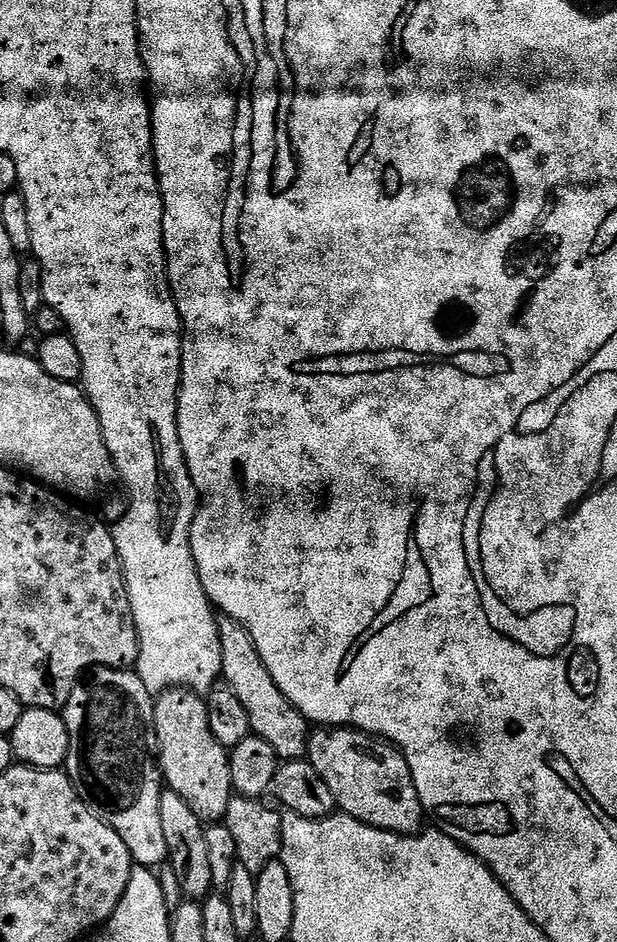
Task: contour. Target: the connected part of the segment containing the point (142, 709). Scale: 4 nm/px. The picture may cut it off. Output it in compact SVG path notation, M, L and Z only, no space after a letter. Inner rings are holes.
M93 668L76 681L62 710L66 730L70 734L66 771L77 794L92 807L97 816L101 816L114 829L122 842L126 842L126 850L130 850L133 861L141 868L153 870L159 869L159 864L163 865L168 859L162 817L158 814L162 773L154 726L155 709L153 693L142 686L142 678L134 670Z

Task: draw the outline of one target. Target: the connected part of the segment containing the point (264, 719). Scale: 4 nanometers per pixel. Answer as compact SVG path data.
M221 615L218 620L218 638L222 642L222 670L223 683L234 690L234 695L242 701L246 715L250 718L252 735L270 742L274 754L278 754L281 761L302 760L308 755L308 737L310 735L310 721L297 710L278 690L278 682L266 670L266 662L262 662L262 654L258 654L258 646L254 646L254 638L234 618Z

